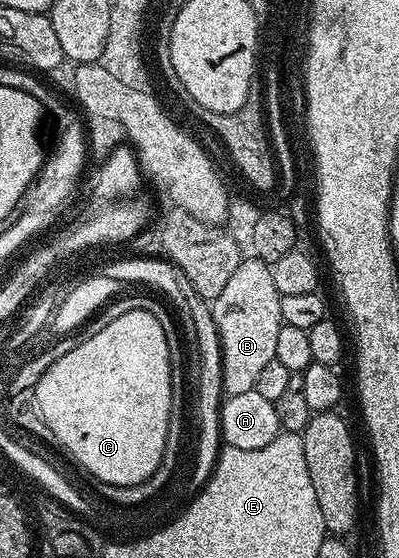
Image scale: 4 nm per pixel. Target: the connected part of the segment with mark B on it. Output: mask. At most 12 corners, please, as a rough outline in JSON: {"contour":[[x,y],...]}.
{"contour":[[245,258],[211,301],[225,396],[275,360],[281,298]]}

